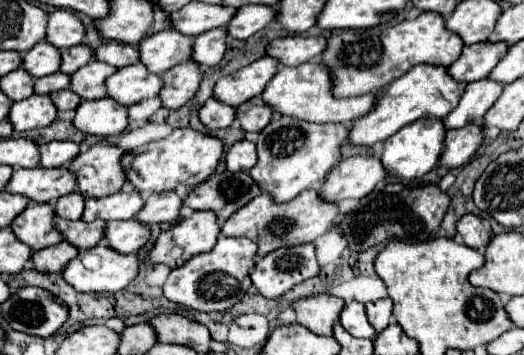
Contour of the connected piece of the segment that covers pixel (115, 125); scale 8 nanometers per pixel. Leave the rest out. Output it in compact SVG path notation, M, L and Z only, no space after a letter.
M112 98L82 100L72 118L76 130L94 136L116 136L128 126L128 108Z

